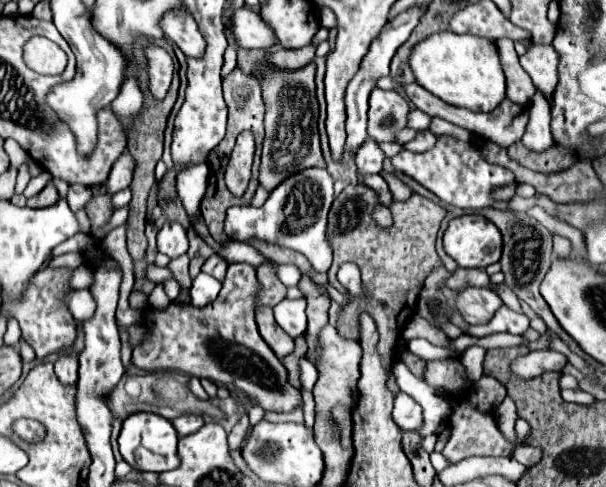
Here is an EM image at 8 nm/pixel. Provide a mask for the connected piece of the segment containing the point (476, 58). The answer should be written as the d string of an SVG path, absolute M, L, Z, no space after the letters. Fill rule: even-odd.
M439 32L413 48L409 64L417 84L451 106L461 106L471 112L491 112L505 100L505 74L497 44L491 40L471 34Z

